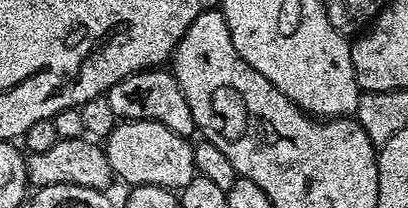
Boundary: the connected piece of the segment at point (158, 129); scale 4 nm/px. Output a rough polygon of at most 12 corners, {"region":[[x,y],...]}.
{"region":[[157,121],[116,122],[112,172],[131,187],[181,189],[194,146]]}

